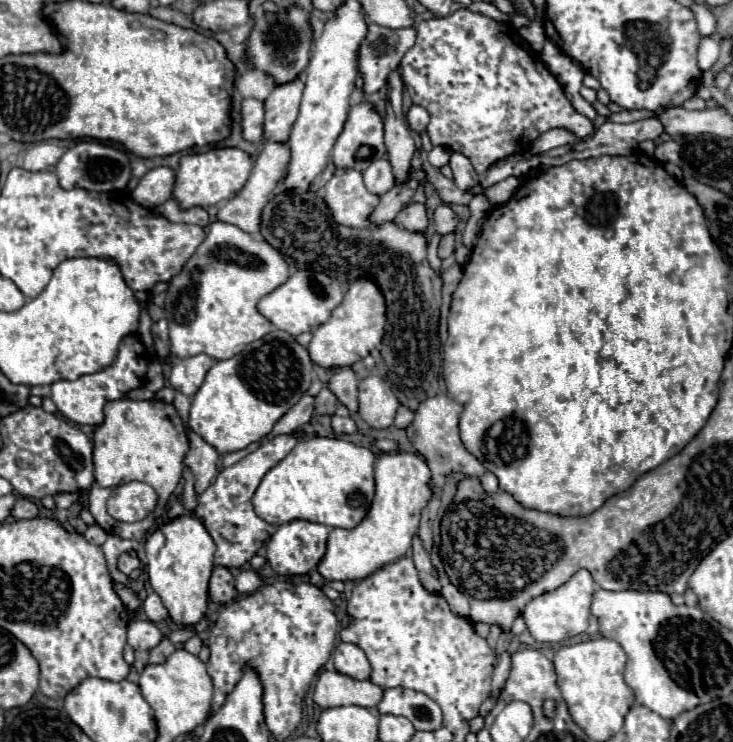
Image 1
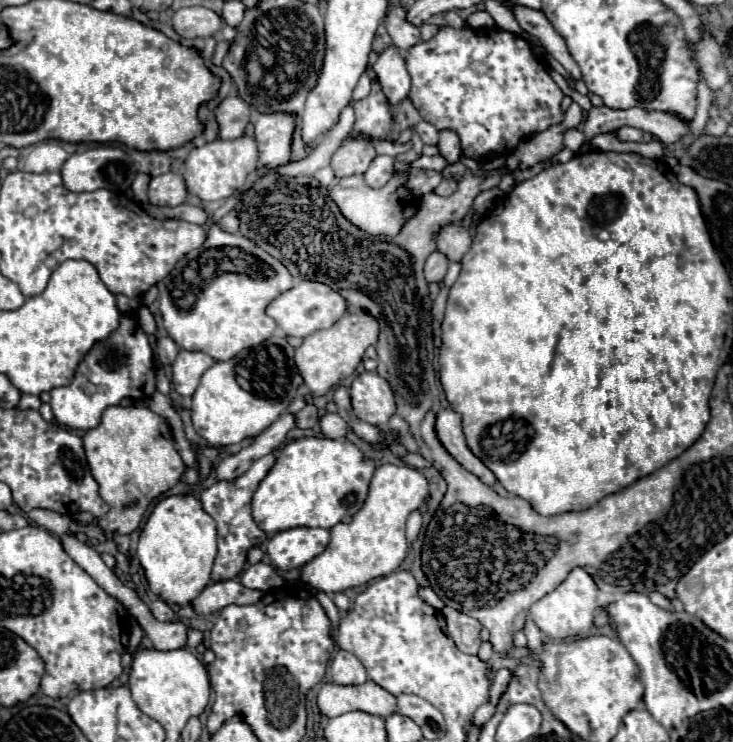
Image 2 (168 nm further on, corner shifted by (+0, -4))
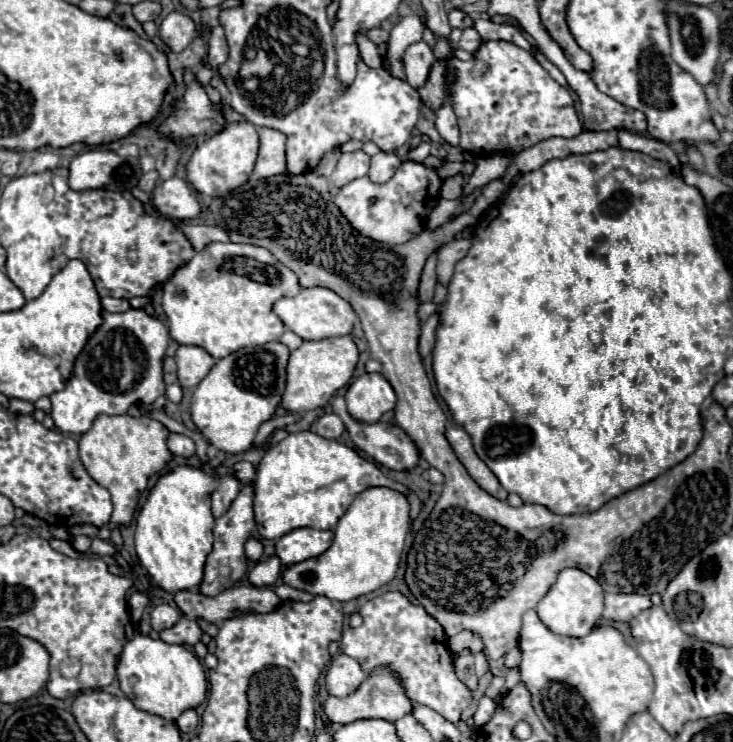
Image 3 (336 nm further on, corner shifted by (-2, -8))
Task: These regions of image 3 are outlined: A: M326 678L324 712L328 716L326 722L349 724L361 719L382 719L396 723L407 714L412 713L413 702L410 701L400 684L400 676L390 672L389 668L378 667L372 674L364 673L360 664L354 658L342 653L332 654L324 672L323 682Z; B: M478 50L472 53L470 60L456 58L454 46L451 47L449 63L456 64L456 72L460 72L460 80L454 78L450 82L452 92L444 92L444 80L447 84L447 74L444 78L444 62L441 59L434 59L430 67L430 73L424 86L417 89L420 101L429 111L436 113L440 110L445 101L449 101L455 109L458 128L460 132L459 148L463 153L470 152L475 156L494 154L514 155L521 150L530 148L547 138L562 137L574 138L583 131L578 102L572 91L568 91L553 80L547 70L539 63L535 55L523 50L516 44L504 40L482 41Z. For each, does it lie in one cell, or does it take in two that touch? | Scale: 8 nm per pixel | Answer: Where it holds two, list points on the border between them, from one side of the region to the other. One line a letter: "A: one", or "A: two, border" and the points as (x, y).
A: two, border (366, 675), (361, 684), (351, 693), (342, 696), (326, 695)
B: one

